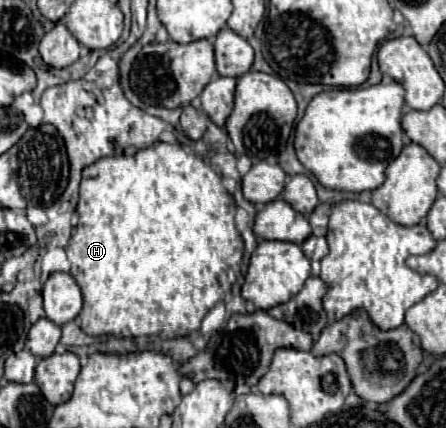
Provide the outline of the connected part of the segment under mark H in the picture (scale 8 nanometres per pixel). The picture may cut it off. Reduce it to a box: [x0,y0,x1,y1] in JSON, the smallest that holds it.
[68,142,244,338]

